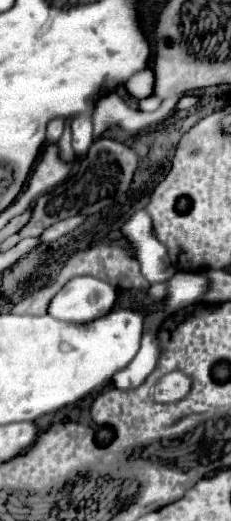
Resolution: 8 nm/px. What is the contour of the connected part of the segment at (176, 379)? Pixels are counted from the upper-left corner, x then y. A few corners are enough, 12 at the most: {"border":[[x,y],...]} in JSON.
{"border":[[169,372],[157,382],[153,398],[179,402],[191,390],[191,378]]}

